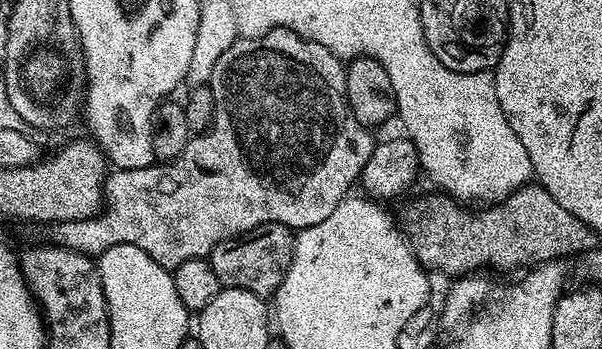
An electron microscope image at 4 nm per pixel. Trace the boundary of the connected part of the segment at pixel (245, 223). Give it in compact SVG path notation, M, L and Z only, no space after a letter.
M276 29L258 38L238 37L237 42L231 44L231 48L223 52L223 56L219 56L219 64L215 64L207 84L217 98L212 126L190 137L187 148L179 152L179 156L172 164L154 164L130 170L114 169L105 180L104 205L101 212L93 218L56 223L54 230L57 231L54 232L52 238L56 245L65 246L80 254L100 256L103 252L107 252L107 248L115 244L135 244L135 248L143 248L143 252L147 252L151 260L155 260L163 269L172 272L179 268L179 264L187 264L187 260L192 258L208 259L219 243L246 234L248 230L254 230L256 226L265 226L269 222L274 222L288 226L294 232L306 230L308 226L327 220L327 216L331 216L331 212L339 208L341 201L350 197L352 190L349 189L360 179L361 169L365 167L373 151L375 138L369 135L372 134L370 127L355 120L355 112L351 112L351 104L347 100L345 66L342 59L335 57L327 48L323 48L323 44L309 42L293 30Z

